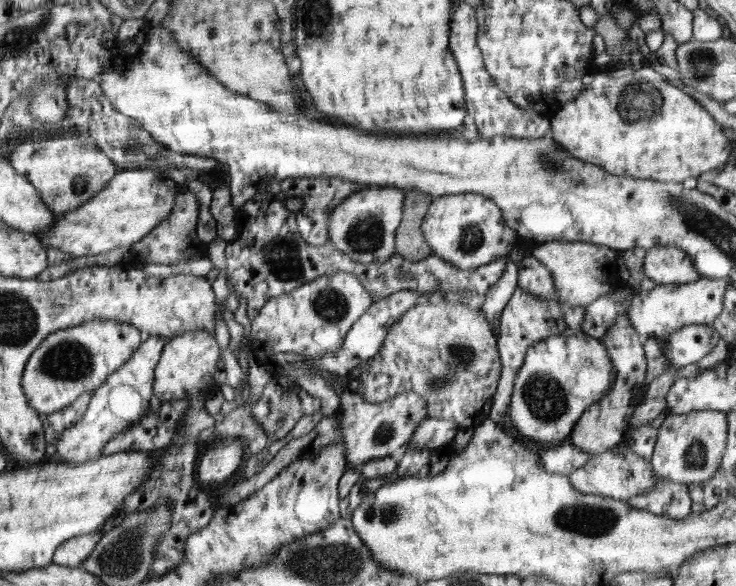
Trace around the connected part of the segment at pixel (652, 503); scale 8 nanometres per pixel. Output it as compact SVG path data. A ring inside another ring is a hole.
M656 476L656 486L652 492L634 496L627 502L638 510L648 510L652 514L674 518L674 520L682 520L691 512L688 486L658 476Z

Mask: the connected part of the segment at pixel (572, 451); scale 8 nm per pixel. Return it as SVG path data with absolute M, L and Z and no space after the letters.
M564 442L557 448L540 452L537 459L546 471L568 476L572 471L584 466L590 457L590 453L580 447L571 442Z

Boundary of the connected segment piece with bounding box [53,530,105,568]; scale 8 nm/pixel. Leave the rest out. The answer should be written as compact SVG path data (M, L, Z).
M98 530L90 534L69 538L56 550L53 562L60 566L81 567L82 562L92 554L92 550L96 548L96 544L102 540L104 534L104 531Z

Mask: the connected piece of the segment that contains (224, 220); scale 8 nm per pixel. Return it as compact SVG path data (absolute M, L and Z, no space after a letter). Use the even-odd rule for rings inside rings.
M228 180L219 183L212 189L213 200L210 204L210 213L219 224L218 234L225 241L231 241L236 234L235 214L236 211L232 207L230 185Z

